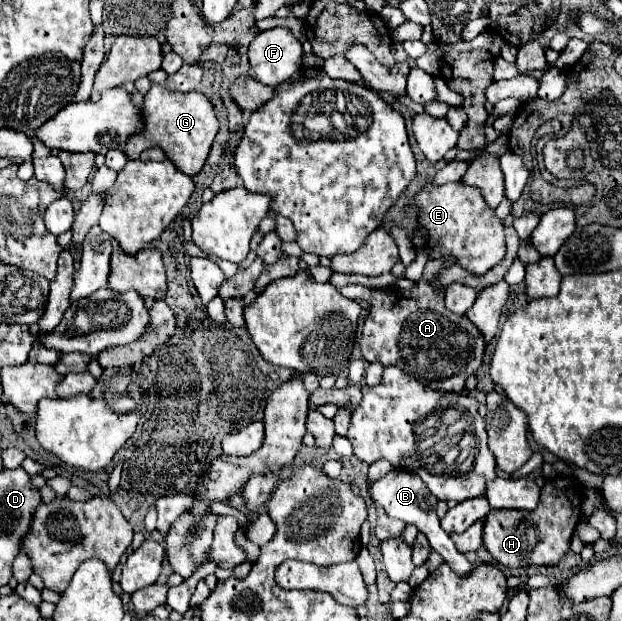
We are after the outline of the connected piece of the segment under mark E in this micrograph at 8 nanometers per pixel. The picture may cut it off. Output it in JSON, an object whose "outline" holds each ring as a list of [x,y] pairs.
{"outline":[[[462,181],[442,185],[442,187],[428,185],[422,193],[414,197],[414,211],[418,213],[416,231],[420,233],[420,241],[416,241],[416,247],[420,249],[424,247],[428,257],[456,257],[460,267],[476,275],[486,273],[488,269],[492,269],[492,265],[498,265],[504,259],[504,225],[500,219],[496,219],[494,211],[484,203],[476,187],[468,187]]]}

